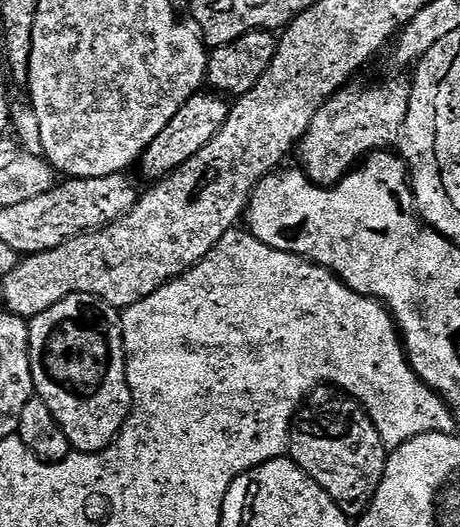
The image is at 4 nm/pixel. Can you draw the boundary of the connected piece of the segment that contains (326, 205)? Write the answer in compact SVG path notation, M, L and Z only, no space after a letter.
M392 150L374 151L356 169L340 179L334 187L321 187L305 175L304 170L278 169L264 175L247 208L247 230L263 245L288 255L298 255L302 261L317 263L332 271L352 291L365 295L365 287L373 287L373 207L403 207L405 215L415 214L413 189L409 182L405 160Z

